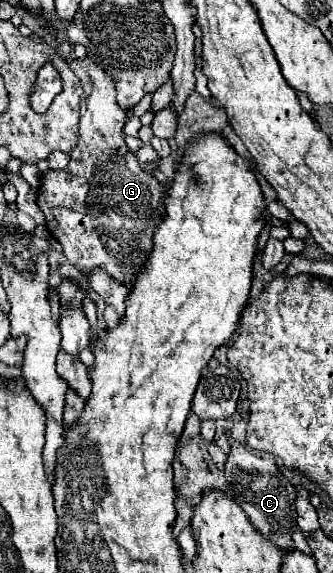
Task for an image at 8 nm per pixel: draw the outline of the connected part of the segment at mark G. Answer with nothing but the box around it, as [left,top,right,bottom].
[36,56,162,286]

